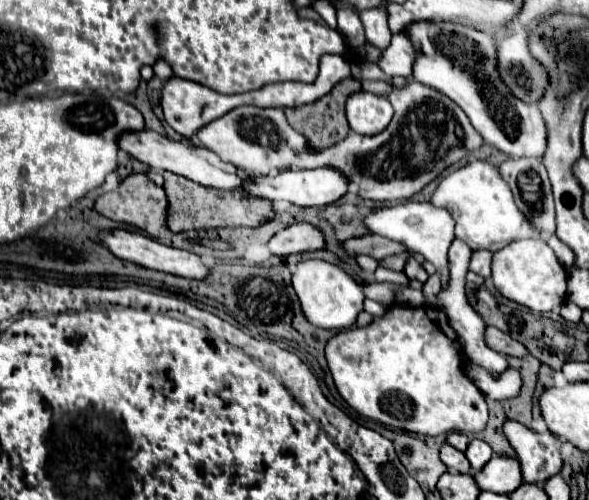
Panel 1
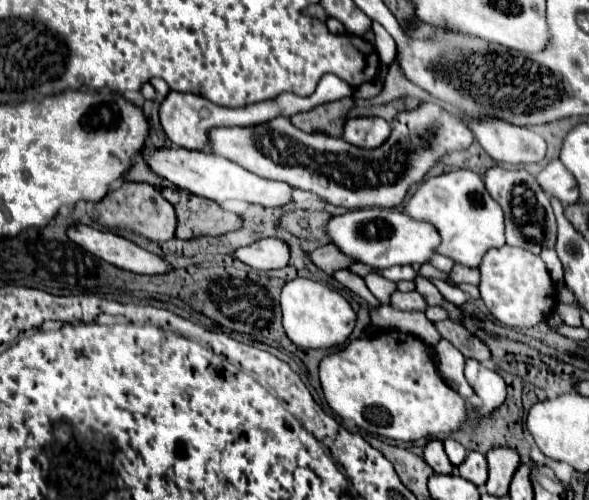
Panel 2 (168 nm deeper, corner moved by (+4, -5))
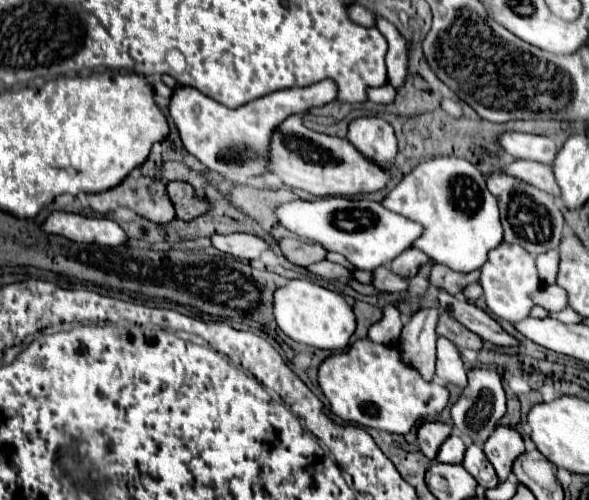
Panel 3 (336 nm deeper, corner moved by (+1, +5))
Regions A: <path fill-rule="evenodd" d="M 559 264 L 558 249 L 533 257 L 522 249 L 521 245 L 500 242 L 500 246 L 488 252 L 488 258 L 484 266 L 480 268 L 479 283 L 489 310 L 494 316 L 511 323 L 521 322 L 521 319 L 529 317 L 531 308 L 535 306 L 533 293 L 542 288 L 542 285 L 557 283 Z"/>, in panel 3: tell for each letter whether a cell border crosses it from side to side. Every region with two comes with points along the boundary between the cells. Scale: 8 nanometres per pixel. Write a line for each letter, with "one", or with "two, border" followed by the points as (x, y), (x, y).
A: two, border (536, 257), (535, 265), (542, 284)

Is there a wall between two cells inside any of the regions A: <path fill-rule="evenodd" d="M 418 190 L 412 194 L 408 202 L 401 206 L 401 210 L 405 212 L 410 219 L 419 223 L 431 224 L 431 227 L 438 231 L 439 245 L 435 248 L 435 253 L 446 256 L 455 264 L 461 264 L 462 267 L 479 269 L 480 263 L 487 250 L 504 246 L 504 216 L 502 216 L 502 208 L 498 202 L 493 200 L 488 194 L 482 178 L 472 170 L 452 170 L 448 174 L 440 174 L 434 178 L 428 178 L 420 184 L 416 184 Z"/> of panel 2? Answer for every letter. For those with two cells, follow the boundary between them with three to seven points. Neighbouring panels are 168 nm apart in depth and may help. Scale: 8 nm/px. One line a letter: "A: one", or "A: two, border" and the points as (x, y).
A: one

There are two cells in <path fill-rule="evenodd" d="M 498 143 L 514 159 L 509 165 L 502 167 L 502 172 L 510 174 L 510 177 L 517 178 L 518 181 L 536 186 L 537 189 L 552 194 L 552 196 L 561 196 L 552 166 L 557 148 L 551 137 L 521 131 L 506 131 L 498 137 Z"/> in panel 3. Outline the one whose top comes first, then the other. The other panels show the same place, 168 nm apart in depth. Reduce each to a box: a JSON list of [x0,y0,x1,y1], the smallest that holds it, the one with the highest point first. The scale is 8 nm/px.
[[498,131,557,164],[502,159,561,196]]

